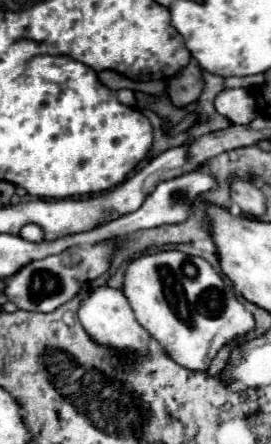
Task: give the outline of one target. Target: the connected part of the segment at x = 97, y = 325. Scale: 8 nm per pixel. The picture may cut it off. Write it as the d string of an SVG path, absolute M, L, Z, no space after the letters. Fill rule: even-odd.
M109 286L95 288L81 302L79 320L81 320L81 326L85 328L85 332L91 336L91 340L99 342L101 346L111 346L113 350L131 350L139 356L149 354L151 334L147 334L147 330L137 322L133 310L131 310L131 306L129 306L129 302L121 290L115 290Z

